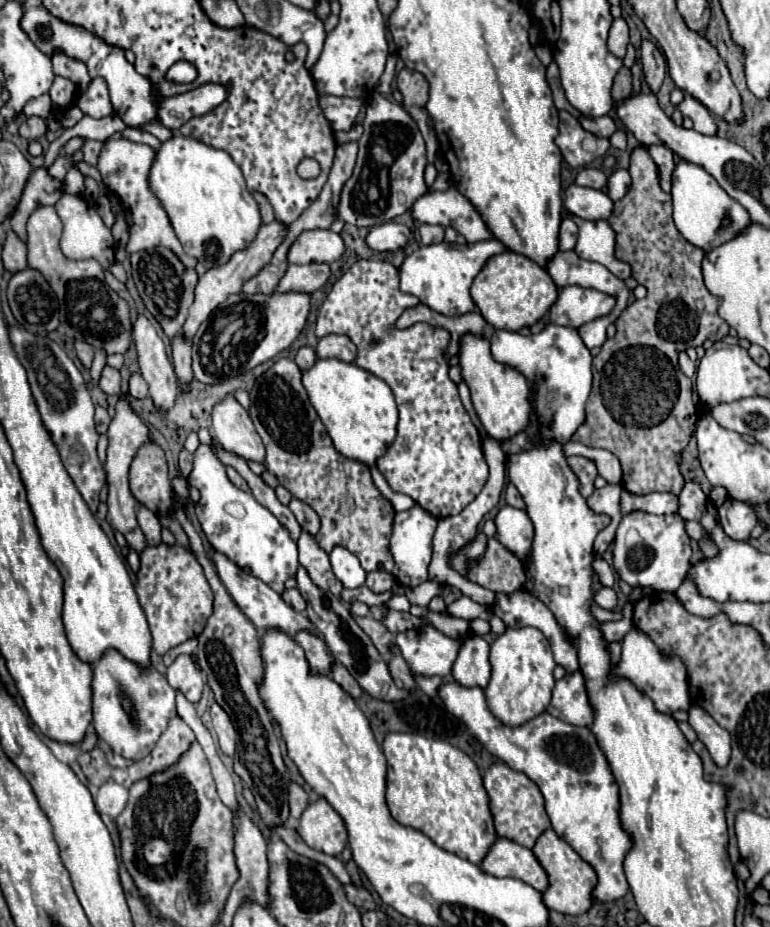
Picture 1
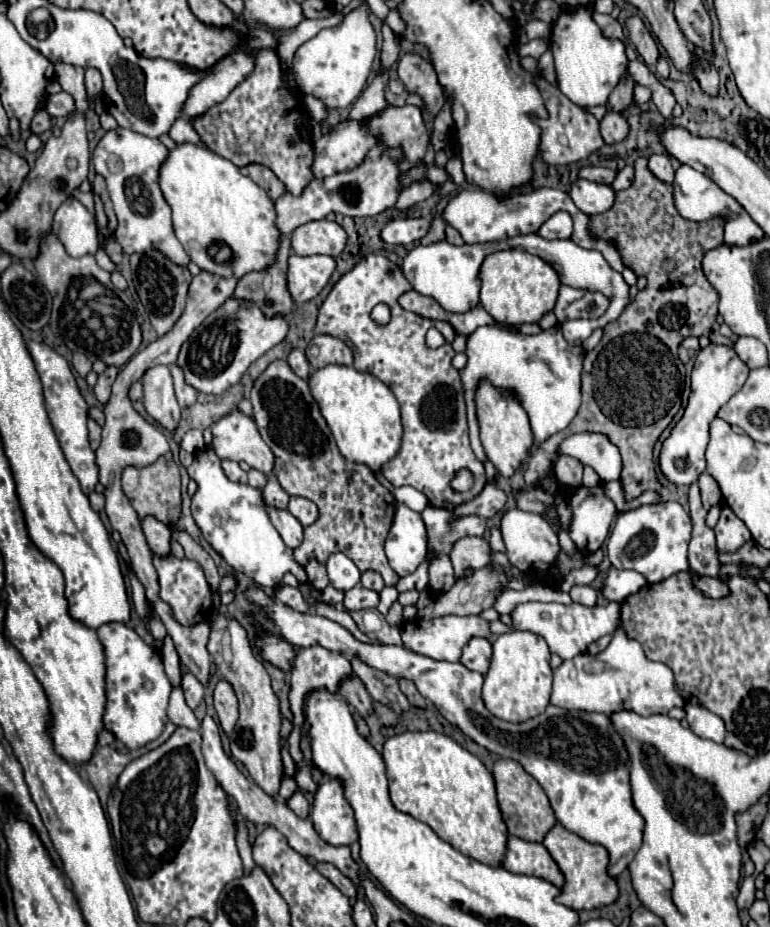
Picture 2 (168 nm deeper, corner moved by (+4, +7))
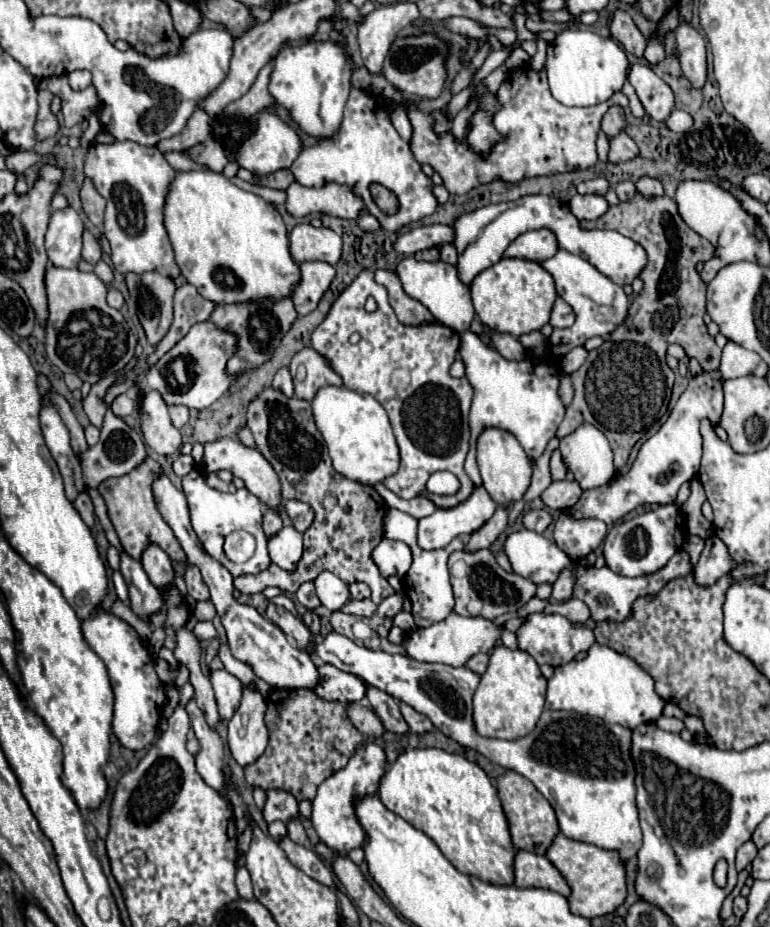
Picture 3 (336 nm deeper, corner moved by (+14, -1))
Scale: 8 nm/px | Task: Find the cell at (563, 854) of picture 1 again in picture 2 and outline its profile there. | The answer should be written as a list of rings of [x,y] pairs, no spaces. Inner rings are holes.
[[[555,824],[545,840],[543,846],[547,848],[547,852],[551,854],[551,858],[555,860],[555,864],[559,866],[561,874],[565,876],[565,884],[557,896],[557,900],[573,910],[593,910],[597,906],[603,904],[611,904],[617,898],[617,884],[615,880],[607,874],[607,850],[603,846],[597,844],[589,844],[585,840],[581,840],[577,834],[563,830],[561,824]]]

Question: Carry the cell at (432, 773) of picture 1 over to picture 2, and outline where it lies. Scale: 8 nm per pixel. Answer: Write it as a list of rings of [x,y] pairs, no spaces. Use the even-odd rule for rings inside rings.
[[[401,732],[383,746],[389,796],[397,810],[417,818],[461,854],[499,866],[505,856],[507,826],[495,798],[495,782],[483,762],[453,738],[427,732]]]

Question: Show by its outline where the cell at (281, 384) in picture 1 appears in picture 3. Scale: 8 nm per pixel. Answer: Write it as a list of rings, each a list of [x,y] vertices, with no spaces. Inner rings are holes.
[[[267,388],[249,404],[247,426],[255,436],[259,452],[279,474],[283,498],[295,498],[311,504],[315,510],[315,520],[305,532],[305,552],[295,572],[285,572],[271,564],[257,576],[237,576],[235,588],[243,594],[253,594],[263,592],[267,586],[277,586],[293,594],[299,584],[315,580],[323,570],[329,570],[347,584],[365,582],[373,592],[371,600],[381,604],[385,596],[395,592],[371,560],[371,550],[383,540],[383,516],[387,512],[385,500],[381,500],[373,486],[359,484],[335,472],[325,440],[315,426],[309,402],[299,398],[285,398],[283,392]]]

